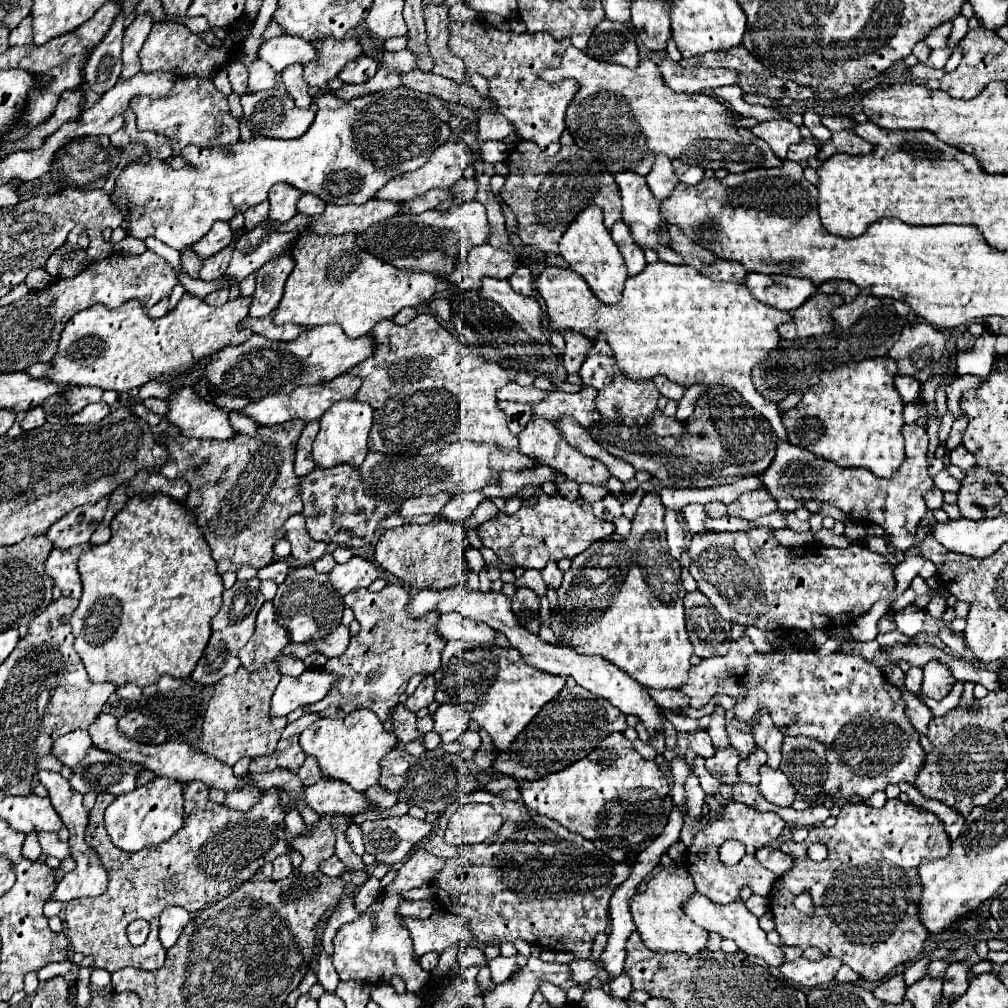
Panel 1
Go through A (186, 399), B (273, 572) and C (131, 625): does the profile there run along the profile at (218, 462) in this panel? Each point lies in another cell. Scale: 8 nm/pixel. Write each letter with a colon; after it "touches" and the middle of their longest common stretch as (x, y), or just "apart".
A: touches (206, 438)
B: touches (266, 564)
C: touches (204, 538)

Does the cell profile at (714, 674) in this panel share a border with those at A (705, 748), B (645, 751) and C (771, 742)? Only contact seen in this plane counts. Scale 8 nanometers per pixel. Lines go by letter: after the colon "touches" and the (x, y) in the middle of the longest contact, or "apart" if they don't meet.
A: apart
B: apart
C: touches (770, 718)

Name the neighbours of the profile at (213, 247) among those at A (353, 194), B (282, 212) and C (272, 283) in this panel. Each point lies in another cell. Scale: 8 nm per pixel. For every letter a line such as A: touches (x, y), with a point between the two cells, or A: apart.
A: touches (208, 230)
B: apart
C: apart

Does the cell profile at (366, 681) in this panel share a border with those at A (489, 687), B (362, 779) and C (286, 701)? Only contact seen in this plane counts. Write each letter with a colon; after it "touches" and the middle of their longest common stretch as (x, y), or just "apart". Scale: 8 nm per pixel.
A: touches (440, 658)
B: touches (353, 711)
C: touches (329, 687)

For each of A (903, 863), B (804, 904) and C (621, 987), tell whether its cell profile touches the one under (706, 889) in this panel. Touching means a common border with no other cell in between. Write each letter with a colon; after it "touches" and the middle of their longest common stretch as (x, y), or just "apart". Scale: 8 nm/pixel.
A: touches (773, 885)
B: apart
C: apart

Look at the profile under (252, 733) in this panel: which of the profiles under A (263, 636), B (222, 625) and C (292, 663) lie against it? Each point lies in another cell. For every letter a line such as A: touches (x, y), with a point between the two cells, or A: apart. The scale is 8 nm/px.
A: touches (260, 668)
B: touches (225, 676)
C: touches (278, 667)

